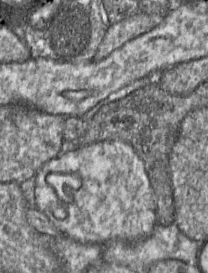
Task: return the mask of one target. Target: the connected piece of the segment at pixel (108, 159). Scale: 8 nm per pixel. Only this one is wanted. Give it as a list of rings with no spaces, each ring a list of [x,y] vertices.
[[[123,141],[69,146],[36,172],[34,184],[34,207],[44,213],[63,236],[79,243],[136,242],[151,235],[157,224],[155,195],[144,162],[133,147]]]

